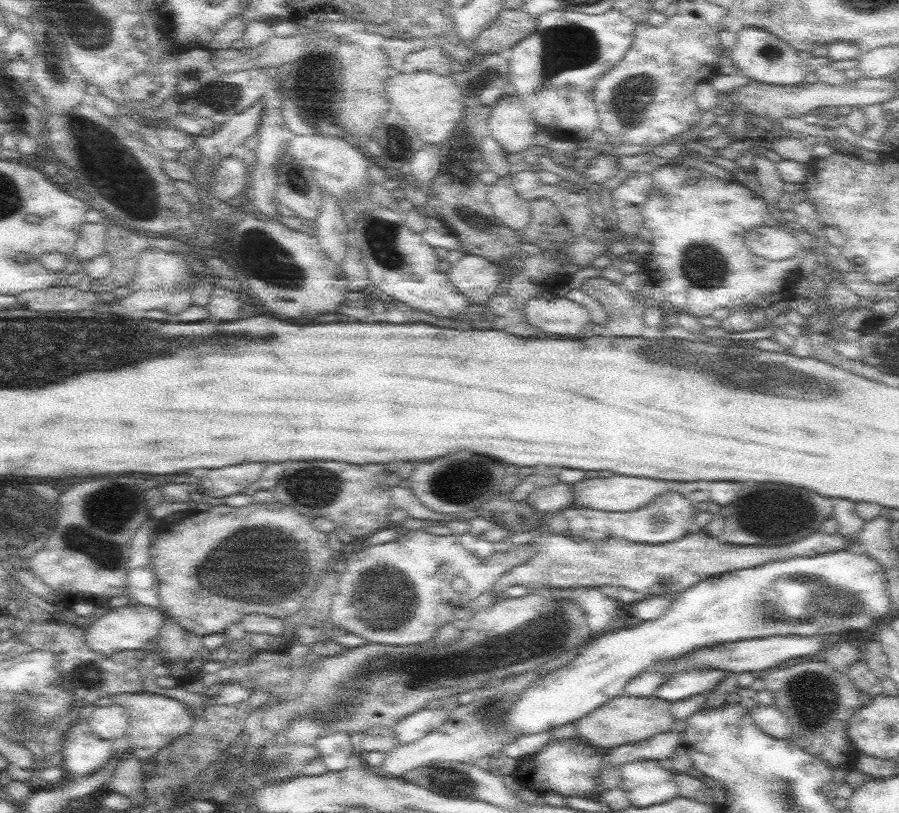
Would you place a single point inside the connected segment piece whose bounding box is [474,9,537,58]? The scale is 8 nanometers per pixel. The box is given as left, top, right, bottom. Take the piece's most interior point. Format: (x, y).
(510, 27)

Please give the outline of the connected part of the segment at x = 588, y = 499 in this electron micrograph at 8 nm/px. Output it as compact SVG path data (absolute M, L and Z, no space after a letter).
M610 476L610 478L592 478L574 484L574 505L581 508L602 510L606 512L628 512L640 510L654 502L656 496L677 492L678 494L692 494L696 490L708 490L710 482L662 482L654 478L640 478L633 476Z

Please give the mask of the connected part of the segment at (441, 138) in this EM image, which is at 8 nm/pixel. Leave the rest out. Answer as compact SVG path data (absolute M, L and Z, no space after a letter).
M414 72L414 74L398 74L390 78L386 94L390 108L398 108L406 123L414 124L416 134L425 144L441 144L453 136L462 120L466 105L463 90L456 86L450 76L440 76L437 72Z

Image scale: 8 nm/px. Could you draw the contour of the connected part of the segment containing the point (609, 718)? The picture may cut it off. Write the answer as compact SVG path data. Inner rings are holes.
M622 694L574 723L580 738L602 749L612 750L623 745L646 741L647 738L668 732L675 726L676 720L669 700L656 695L635 697Z

